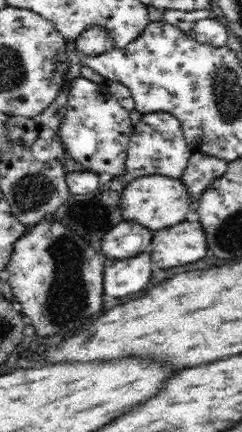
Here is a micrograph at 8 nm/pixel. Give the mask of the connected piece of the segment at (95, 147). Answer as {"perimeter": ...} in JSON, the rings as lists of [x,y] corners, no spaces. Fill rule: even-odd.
{"perimeter":[[[84,77],[74,78],[69,88],[66,115],[59,127],[59,137],[67,153],[81,163],[84,170],[108,173],[113,178],[128,176],[126,153],[133,129],[129,111],[104,85]]]}

